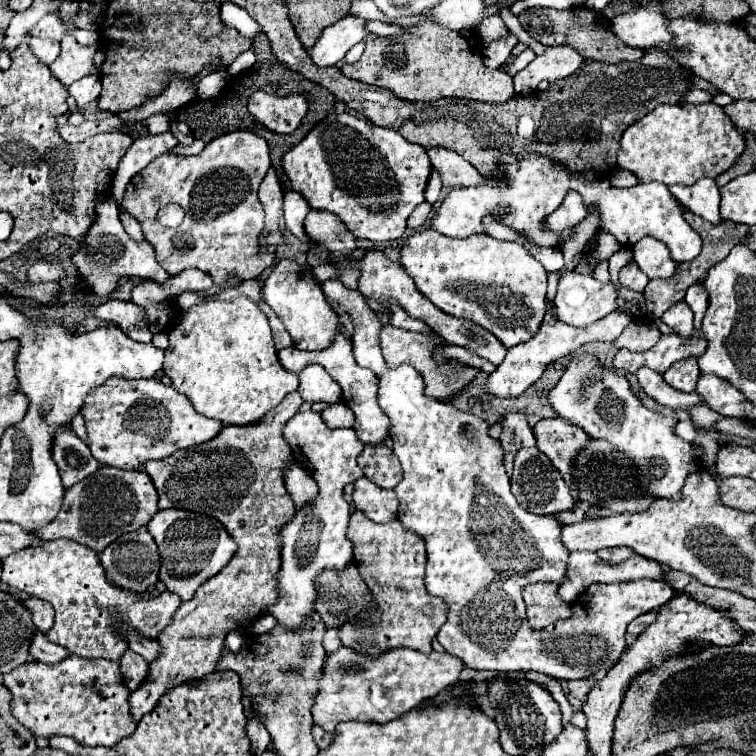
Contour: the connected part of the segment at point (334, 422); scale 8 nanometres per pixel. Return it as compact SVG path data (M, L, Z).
M342 402L332 404L328 410L324 410L322 418L330 428L352 428L354 426L352 410Z

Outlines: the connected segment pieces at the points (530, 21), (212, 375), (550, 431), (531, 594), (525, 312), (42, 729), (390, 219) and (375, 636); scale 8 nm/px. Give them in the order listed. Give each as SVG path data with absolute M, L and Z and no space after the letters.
M580 6L570 10L552 10L552 8L528 8L518 14L518 20L522 28L540 44L544 46L572 46L578 50L586 60L598 60L598 62L634 62L646 54L646 50L630 50L616 34L610 30L610 22L602 12L596 12L592 8Z
M246 296L230 302L204 302L180 314L176 326L168 334L168 348L164 350L164 374L172 380L172 388L184 394L194 410L206 418L220 420L224 426L250 426L260 422L274 406L278 406L290 392L298 390L298 376L290 374L278 362L272 332L262 308Z
M552 418L552 420L540 420L534 426L534 436L536 436L536 448L550 458L550 462L560 470L562 478L574 490L572 464L578 450L582 450L590 440L586 432L566 422L564 418Z
M548 582L528 584L522 590L522 598L526 602L526 620L532 630L544 630L548 624L556 620L570 618L570 604L558 598L558 586Z
M426 228L404 240L400 266L414 280L418 292L436 308L480 324L506 348L532 338L546 314L548 272L522 244L502 242L482 234L454 240Z
M68 654L58 666L46 666L42 662L26 662L26 666L18 666L16 670L8 672L4 676L6 688L12 692L12 716L24 724L32 734L38 736L70 736L76 742L82 742L82 746L116 746L122 738L130 736L134 732L134 720L130 718L130 704L128 696L130 690L126 690L126 684L122 682L120 664L112 660L86 660L78 658L74 654Z
M332 112L320 120L300 144L284 154L282 168L292 188L304 196L310 208L336 214L356 238L372 242L398 240L404 236L408 216L424 202L424 190L432 172L432 164L422 146L408 142L392 128L376 126L368 118L360 118L350 112Z
M360 510L350 516L348 534L354 546L354 560L360 576L376 604L364 608L358 618L348 620L338 628L338 636L346 648L352 648L366 656L382 656L390 648L416 648L424 654L432 652L432 640L448 618L446 602L430 596L424 586L426 548L418 534L406 530L402 522L392 520L376 524L368 520Z

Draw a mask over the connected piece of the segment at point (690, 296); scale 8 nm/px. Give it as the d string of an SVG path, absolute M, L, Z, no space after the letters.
M694 284L694 286L690 286L688 292L686 292L684 302L692 308L692 312L694 312L694 326L696 326L696 330L700 330L704 312L706 312L708 307L708 293L703 285Z

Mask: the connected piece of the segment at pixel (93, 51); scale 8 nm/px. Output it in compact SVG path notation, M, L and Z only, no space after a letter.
M74 36L62 40L62 52L52 62L52 74L66 86L72 82L98 74L102 62L106 60L106 52L100 46L80 46Z

